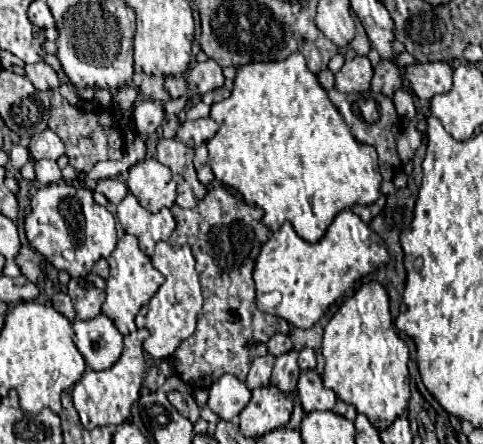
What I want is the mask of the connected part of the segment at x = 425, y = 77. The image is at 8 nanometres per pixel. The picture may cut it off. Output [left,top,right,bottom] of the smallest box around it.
[405,62,451,104]

